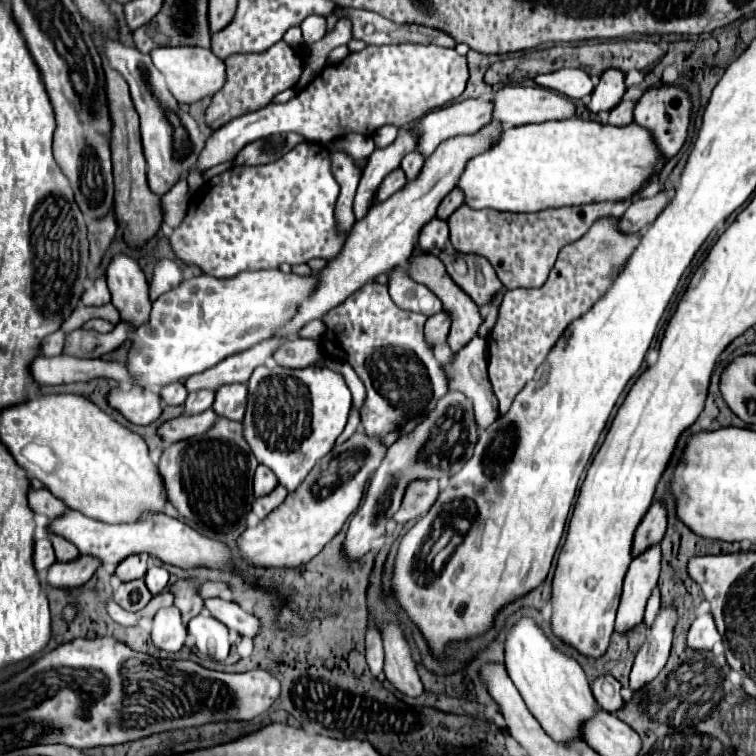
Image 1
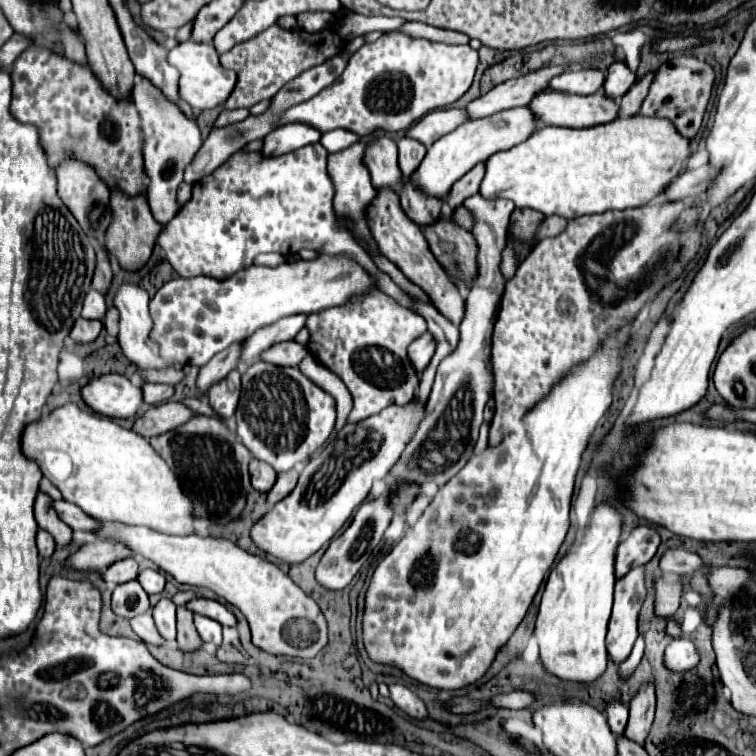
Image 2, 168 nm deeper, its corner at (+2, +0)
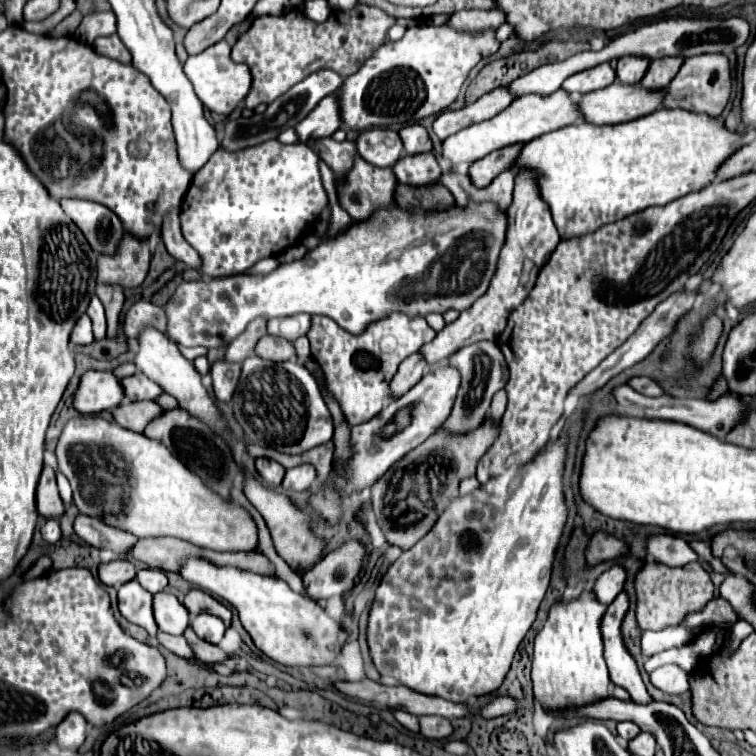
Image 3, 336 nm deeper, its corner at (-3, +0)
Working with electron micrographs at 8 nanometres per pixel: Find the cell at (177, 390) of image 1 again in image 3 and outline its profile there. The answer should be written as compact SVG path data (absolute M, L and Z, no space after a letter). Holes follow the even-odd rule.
M138 372L130 378L124 378L122 388L124 388L124 396L132 402L136 402L136 400L156 400L164 392L156 382L150 382L142 372Z

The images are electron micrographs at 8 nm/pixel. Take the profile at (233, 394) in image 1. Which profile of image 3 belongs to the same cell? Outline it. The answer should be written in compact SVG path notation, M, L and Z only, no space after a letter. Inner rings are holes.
M216 362L210 370L212 380L214 380L214 394L220 402L230 402L238 378L240 378L240 364L230 364L230 362Z

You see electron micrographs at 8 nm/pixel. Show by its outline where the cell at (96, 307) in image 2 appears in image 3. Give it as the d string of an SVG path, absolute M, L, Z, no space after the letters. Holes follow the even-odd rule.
M94 296L90 300L90 306L88 306L88 316L94 324L94 338L100 340L106 336L106 316L104 316L104 306L100 302L98 296Z

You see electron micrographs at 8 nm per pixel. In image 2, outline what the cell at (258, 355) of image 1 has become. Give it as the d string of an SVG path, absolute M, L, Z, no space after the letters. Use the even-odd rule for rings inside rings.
M295 314L295 316L281 318L281 320L273 322L271 326L265 326L265 328L257 330L249 340L245 340L241 364L247 366L253 358L257 358L271 344L283 342L283 340L293 340L297 336L297 332L305 326L305 318L307 318L305 314Z

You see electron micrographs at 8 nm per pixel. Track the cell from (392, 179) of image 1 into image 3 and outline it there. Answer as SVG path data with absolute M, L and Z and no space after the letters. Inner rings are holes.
M384 128L360 132L356 146L358 146L358 154L366 162L378 168L392 168L404 156L404 148L398 132Z

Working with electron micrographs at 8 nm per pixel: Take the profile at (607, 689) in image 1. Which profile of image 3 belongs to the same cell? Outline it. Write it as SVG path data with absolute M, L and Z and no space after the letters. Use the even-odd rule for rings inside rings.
M618 722L618 736L624 740L632 740L634 734L638 734L638 726L634 726L634 722Z

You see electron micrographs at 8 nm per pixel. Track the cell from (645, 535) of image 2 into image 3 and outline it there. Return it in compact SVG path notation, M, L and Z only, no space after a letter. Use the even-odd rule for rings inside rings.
M614 564L610 570L606 570L594 584L594 592L600 602L610 604L618 592L624 588L626 582L626 568L624 564Z

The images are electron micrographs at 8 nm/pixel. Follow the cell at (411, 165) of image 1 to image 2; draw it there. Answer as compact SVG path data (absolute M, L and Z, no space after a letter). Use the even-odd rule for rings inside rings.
M409 136L399 138L397 146L399 146L399 168L401 168L403 176L407 178L419 168L421 160L425 158L427 148L421 142L417 142L417 140L409 138Z

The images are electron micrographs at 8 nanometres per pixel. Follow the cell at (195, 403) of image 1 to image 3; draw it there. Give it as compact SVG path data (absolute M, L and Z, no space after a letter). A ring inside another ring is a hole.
M256 318L254 322L250 322L250 326L226 348L224 360L226 362L244 362L250 354L254 354L254 346L258 344L258 340L266 334L266 320L264 318Z

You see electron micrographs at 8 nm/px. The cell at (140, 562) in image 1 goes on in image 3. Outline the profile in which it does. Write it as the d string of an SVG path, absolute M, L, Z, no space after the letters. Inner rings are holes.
M114 560L108 564L100 564L98 576L106 586L120 588L122 584L136 578L136 566L130 560Z

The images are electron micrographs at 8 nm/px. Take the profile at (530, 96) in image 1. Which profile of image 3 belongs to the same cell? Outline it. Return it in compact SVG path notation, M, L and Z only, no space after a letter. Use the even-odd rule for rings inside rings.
M612 82L610 86L602 88L602 90L582 94L576 104L578 104L578 110L584 118L584 122L590 122L590 124L596 124L596 126L608 126L608 124L622 124L622 122L628 122L628 120L636 120L640 116L646 116L646 114L658 110L660 102L664 98L664 92L666 90L658 90L658 92L644 90L640 84L628 86L628 84Z

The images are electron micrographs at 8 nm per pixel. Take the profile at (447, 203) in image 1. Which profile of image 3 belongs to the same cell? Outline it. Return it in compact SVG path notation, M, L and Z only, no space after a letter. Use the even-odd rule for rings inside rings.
M514 144L514 146L506 146L506 148L500 148L492 154L488 154L486 158L480 158L478 162L474 162L470 166L470 180L474 186L480 186L480 188L486 188L500 172L512 168L518 152L520 152L522 144Z

